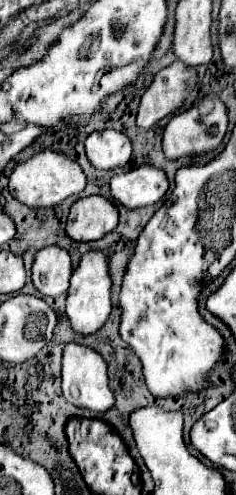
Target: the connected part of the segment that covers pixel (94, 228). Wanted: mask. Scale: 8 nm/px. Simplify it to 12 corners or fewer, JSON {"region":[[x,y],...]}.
{"region":[[103,195],[71,205],[67,235],[97,241],[117,225],[117,205]]}

